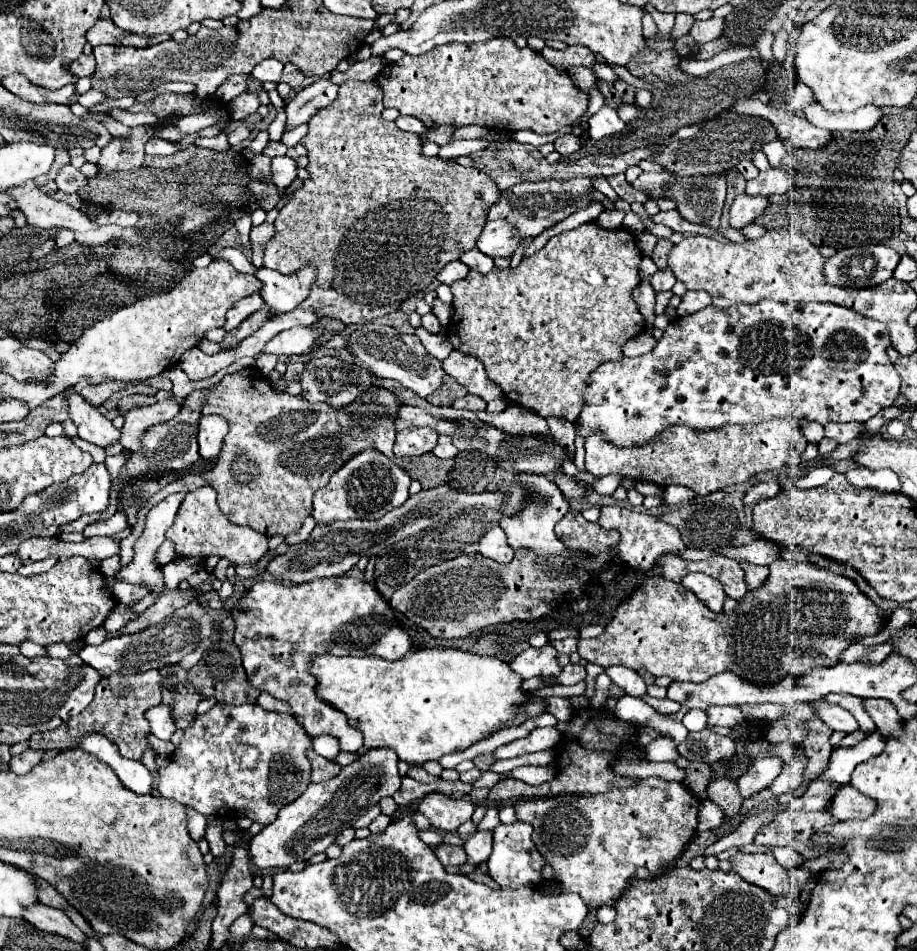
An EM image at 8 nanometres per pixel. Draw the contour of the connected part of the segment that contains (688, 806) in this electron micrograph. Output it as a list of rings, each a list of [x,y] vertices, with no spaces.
[[[648,777],[632,787],[598,795],[520,799],[514,809],[520,821],[534,827],[532,841],[544,861],[552,865],[562,891],[578,893],[594,911],[602,905],[614,905],[636,879],[638,867],[646,867],[656,877],[674,865],[696,831],[698,805],[700,801],[686,785]]]

